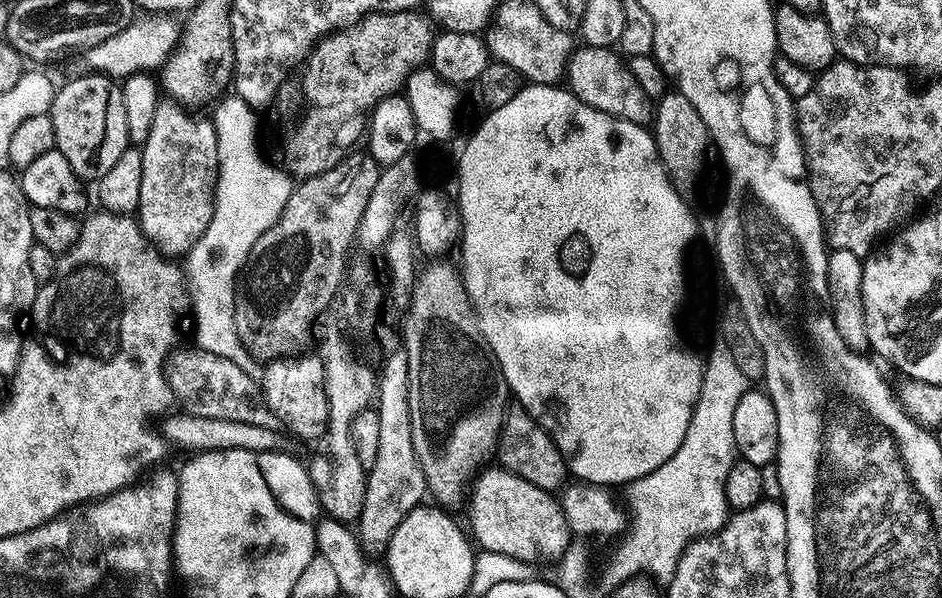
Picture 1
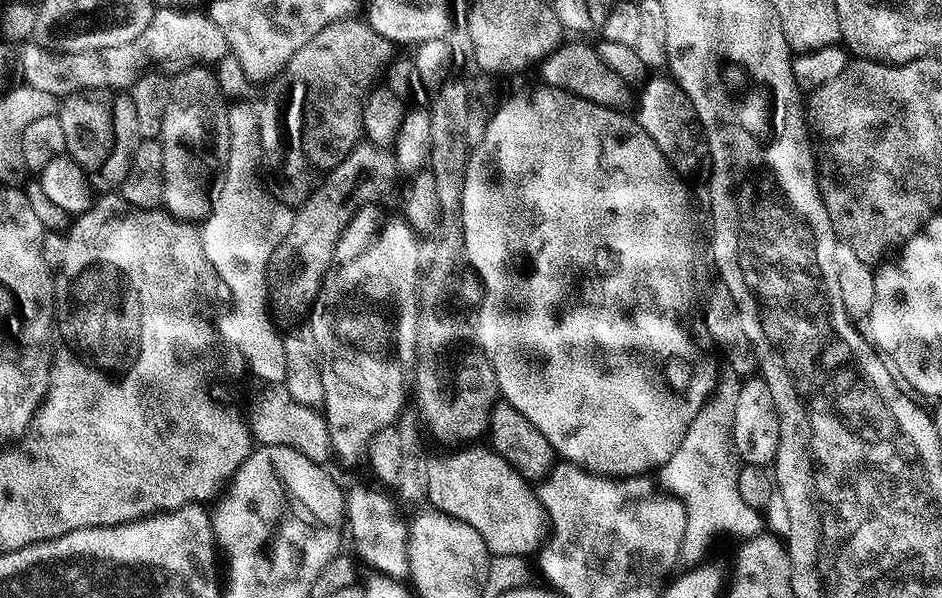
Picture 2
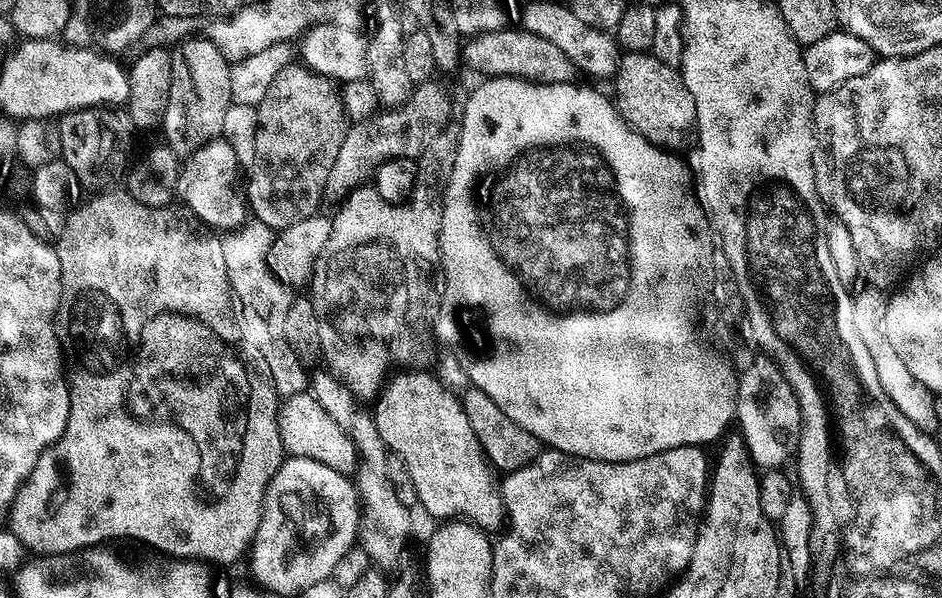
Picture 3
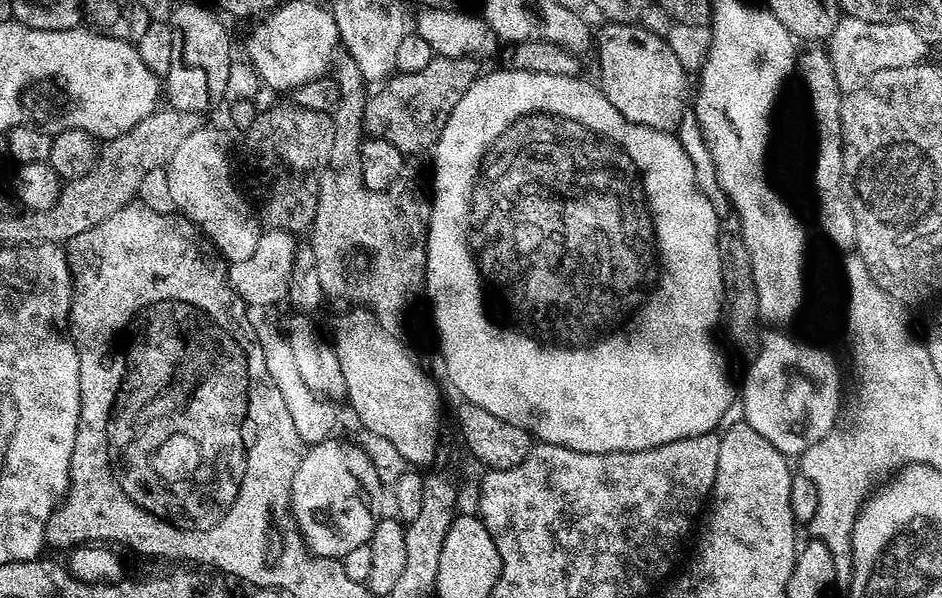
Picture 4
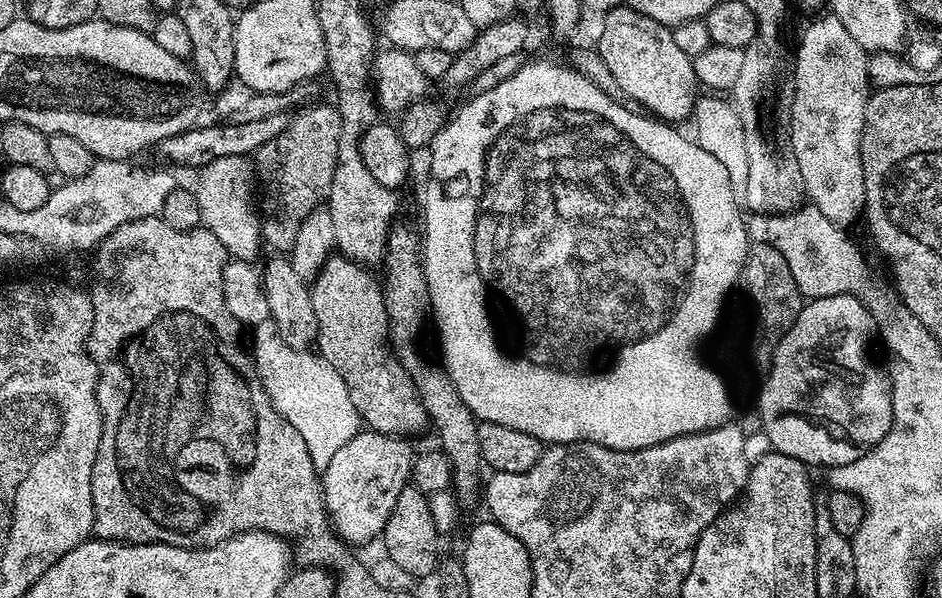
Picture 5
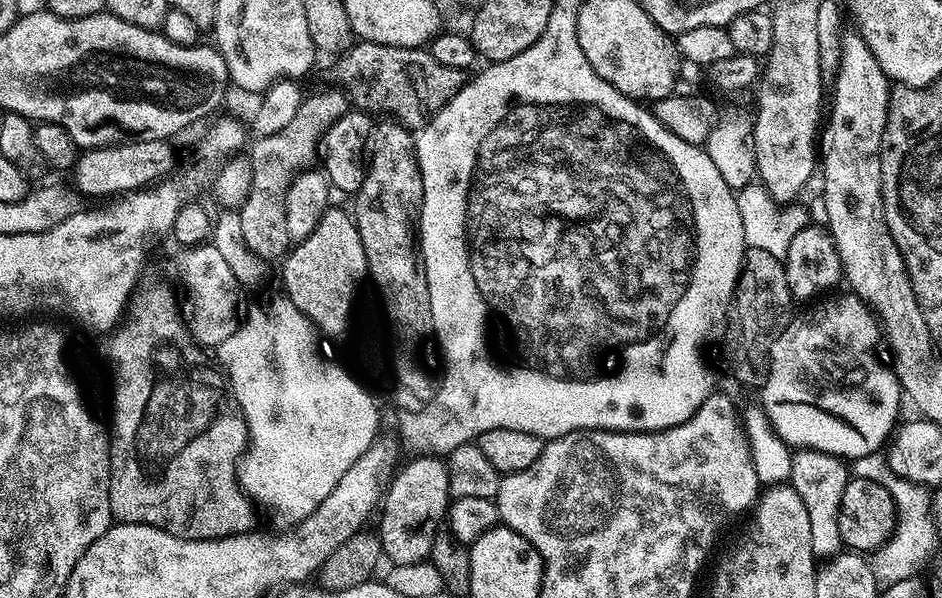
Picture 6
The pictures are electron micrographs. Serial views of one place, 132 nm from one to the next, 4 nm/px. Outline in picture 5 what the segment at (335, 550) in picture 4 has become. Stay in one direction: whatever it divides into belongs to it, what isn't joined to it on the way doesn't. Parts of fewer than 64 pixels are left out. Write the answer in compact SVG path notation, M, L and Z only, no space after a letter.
M361 430L356 433L342 450L330 458L330 462L322 469L322 487L324 490L324 507L330 517L335 535L349 545L364 544L381 535L394 510L394 502L404 488L409 487L414 463L414 451L407 439L402 436L387 436L381 432Z

